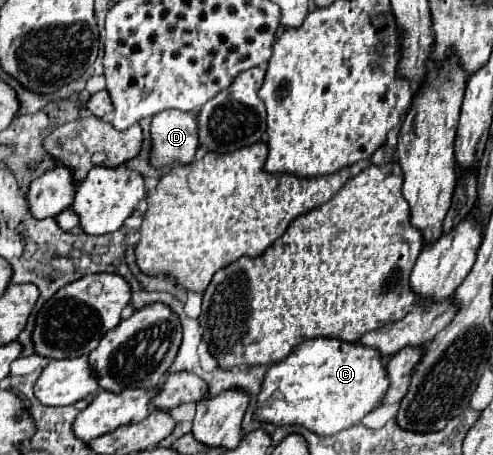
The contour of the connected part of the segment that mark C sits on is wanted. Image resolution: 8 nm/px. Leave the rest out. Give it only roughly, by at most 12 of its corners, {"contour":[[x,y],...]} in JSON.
{"contour":[[296,346],[262,378],[254,418],[332,436],[380,406],[378,350]]}

